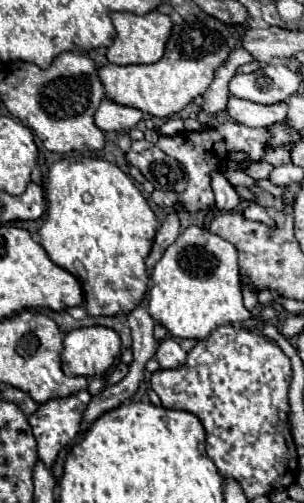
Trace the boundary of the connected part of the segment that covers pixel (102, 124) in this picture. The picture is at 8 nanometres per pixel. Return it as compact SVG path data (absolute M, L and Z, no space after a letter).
M109 96L101 100L101 106L95 112L95 124L105 132L123 132L137 126L143 118L143 112L131 106L123 106L113 102Z

